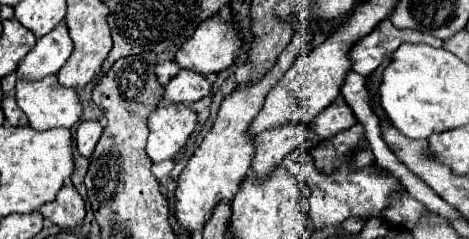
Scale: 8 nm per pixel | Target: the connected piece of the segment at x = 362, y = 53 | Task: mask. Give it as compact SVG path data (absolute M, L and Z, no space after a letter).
M383 19L367 37L359 39L351 51L351 71L367 77L371 75L379 65L383 65L383 59L387 53L397 51L401 43L427 43L431 47L441 47L443 41L437 37L431 37L427 33L419 33L413 29L397 29L389 19Z

